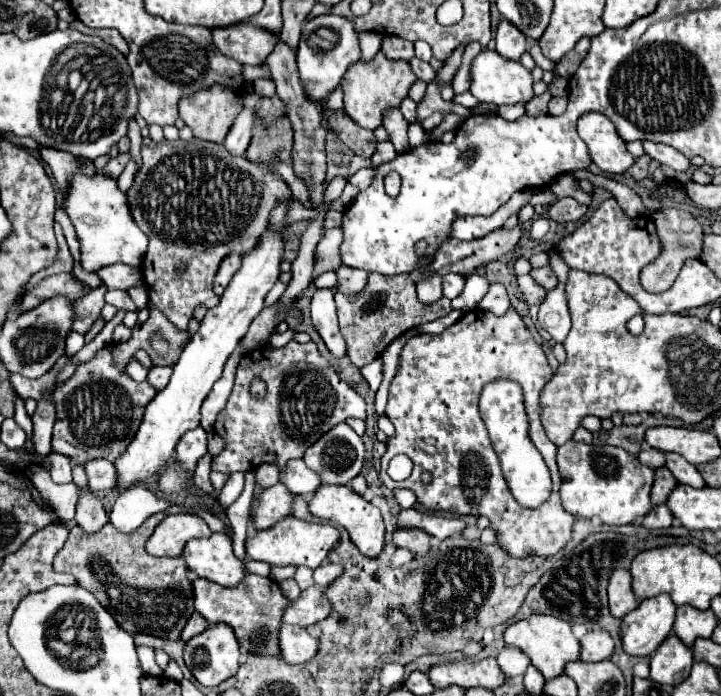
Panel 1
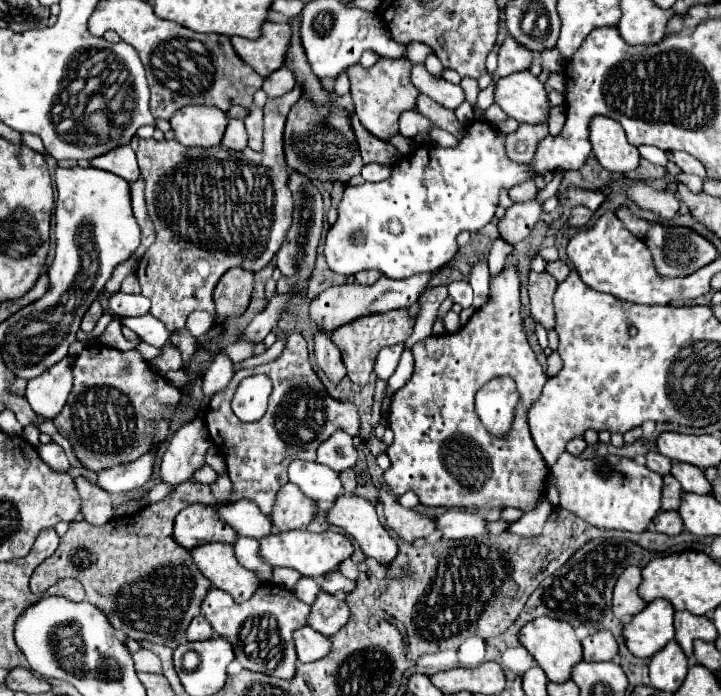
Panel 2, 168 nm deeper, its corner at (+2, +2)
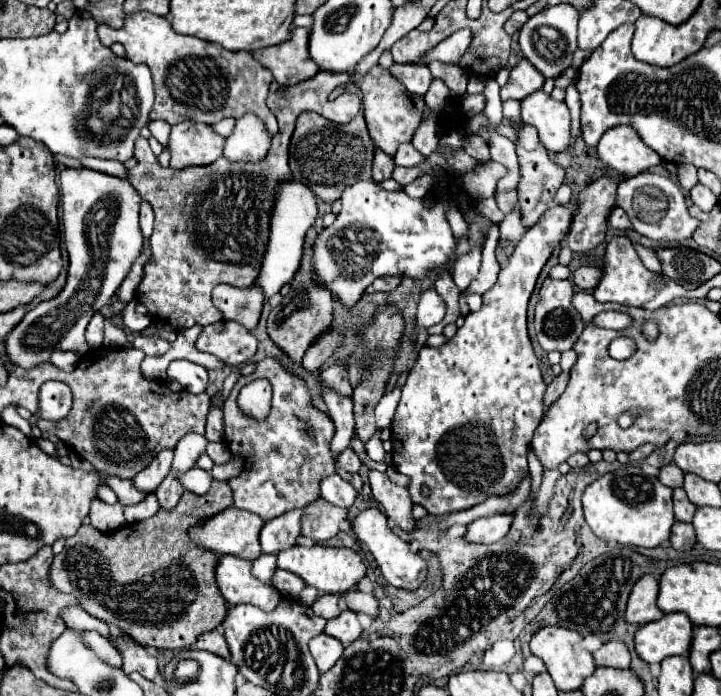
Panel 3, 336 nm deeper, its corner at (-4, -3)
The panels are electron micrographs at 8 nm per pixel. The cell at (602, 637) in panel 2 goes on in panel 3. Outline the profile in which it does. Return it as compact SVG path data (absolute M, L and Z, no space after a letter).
M609 641L605 643L601 649L597 649L593 653L595 663L599 667L613 667L613 669L629 669L631 663L631 655L625 643L617 643L617 641Z

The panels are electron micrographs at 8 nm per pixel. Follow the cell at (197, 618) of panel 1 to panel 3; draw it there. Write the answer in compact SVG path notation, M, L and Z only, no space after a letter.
M213 629L213 631L203 633L197 639L195 647L197 649L203 649L203 651L209 651L209 653L215 653L215 655L219 655L223 659L229 659L229 655L231 655L229 653L229 647L227 647L227 641L225 641L225 637L221 633L221 629Z

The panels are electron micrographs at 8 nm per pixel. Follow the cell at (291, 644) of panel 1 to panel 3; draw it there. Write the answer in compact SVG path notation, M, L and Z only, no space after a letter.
M321 633L321 635L317 635L317 637L313 637L313 639L309 641L309 651L311 651L311 655L313 655L319 671L325 673L325 671L329 671L329 669L339 661L339 657L343 655L343 645L341 645L337 639Z

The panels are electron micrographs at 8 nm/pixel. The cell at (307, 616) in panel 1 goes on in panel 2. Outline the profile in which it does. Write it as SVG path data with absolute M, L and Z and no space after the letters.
M319 592L315 602L311 604L307 626L313 626L323 636L335 634L341 626L345 626L349 620L349 608L347 604L333 594Z

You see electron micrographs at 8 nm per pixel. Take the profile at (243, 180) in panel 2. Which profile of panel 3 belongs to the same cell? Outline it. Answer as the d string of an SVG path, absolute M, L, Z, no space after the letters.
M319 71L313 79L287 87L283 93L269 93L267 107L273 111L283 131L273 135L269 155L259 163L249 165L217 159L207 167L175 171L157 163L147 139L137 139L133 155L137 165L127 171L127 181L135 185L155 213L155 229L151 235L155 261L145 265L145 277L137 289L137 301L147 307L155 321L181 327L211 325L223 319L219 309L211 303L211 291L215 285L253 285L267 247L273 191L279 181L291 179L287 155L295 119L303 111L319 111L325 115L329 109L327 95L349 81L349 73Z

